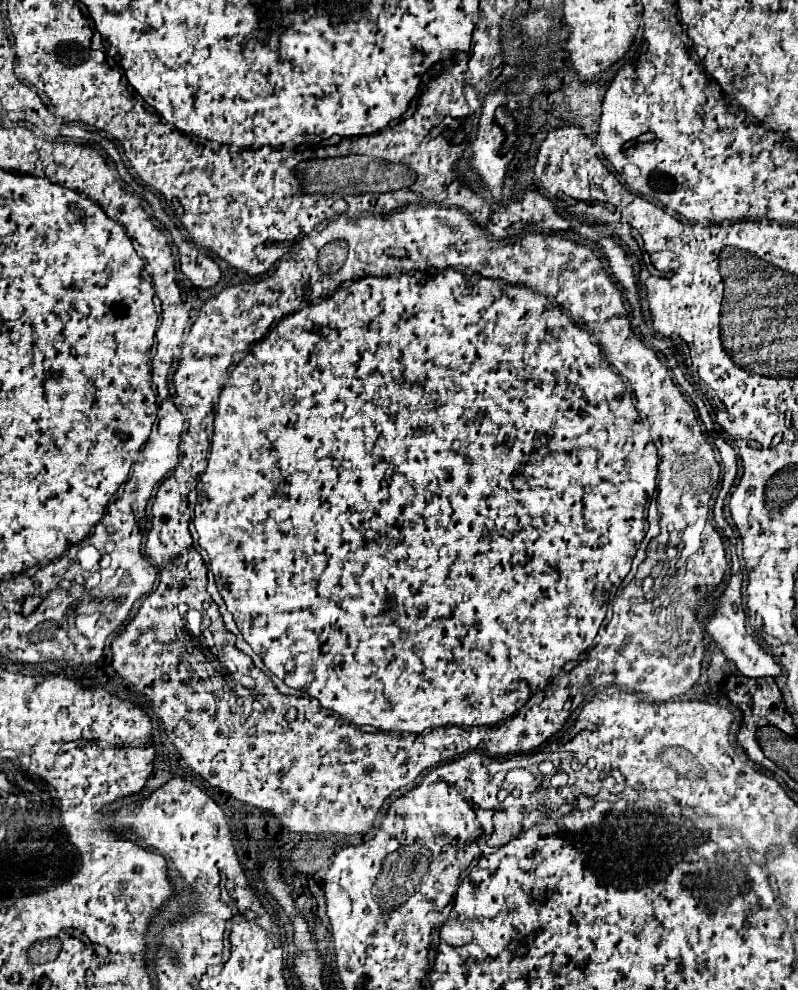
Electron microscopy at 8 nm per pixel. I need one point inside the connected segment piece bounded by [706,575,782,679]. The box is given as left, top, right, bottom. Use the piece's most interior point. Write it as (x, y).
(727, 627)

